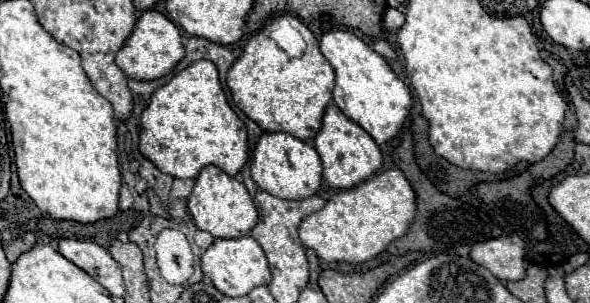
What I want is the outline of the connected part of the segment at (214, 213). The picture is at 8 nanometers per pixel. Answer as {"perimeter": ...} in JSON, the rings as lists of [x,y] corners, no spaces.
{"perimeter":[[[205,166],[199,176],[195,178],[193,192],[187,200],[187,210],[195,220],[199,230],[213,234],[215,238],[241,238],[249,236],[251,228],[257,224],[257,210],[247,188],[235,180],[233,176],[225,174],[217,166]]]}

